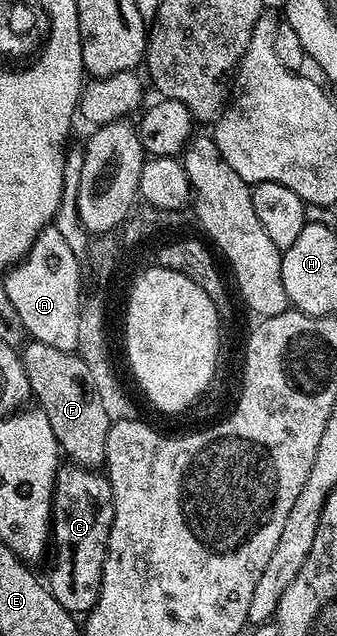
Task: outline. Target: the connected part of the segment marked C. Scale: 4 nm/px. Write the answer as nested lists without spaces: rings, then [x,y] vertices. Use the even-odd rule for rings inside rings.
[[[73,464],[59,465],[58,475],[54,481],[54,505],[52,507],[52,558],[54,554],[54,563],[50,566],[50,578],[48,577],[48,585],[52,596],[56,596],[56,600],[60,603],[60,608],[64,608],[69,614],[75,616],[85,616],[90,613],[90,609],[96,604],[96,600],[100,596],[100,580],[104,572],[104,560],[108,552],[108,536],[112,532],[112,516],[114,515],[114,501],[112,500],[112,488],[110,480],[105,473],[99,472],[94,468],[84,466],[75,466]]]

